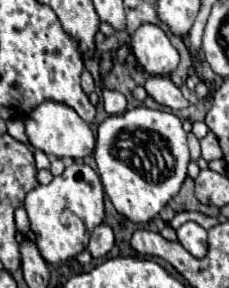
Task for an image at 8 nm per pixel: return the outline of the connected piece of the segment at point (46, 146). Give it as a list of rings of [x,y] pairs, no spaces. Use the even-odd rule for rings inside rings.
[[[42,101],[38,107],[34,107],[24,119],[24,129],[34,149],[44,151],[46,155],[54,155],[58,159],[84,159],[94,151],[96,139],[90,125],[80,119],[80,115],[72,107],[56,101]]]

